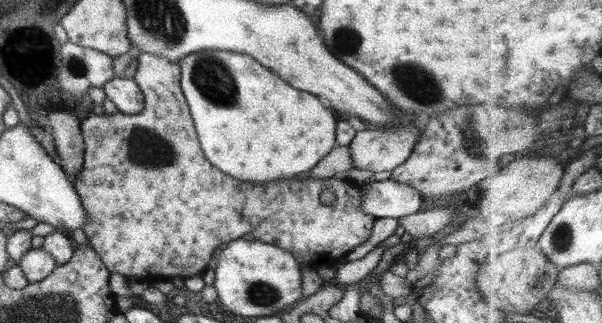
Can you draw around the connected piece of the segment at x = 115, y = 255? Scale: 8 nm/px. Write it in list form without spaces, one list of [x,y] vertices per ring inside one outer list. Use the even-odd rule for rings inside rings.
[[[141,53],[137,61],[137,71],[132,79],[145,96],[145,107],[134,116],[92,115],[81,122],[80,130],[85,144],[84,164],[77,179],[72,182],[87,210],[87,224],[82,229],[90,246],[111,273],[118,272],[126,278],[139,276],[148,281],[169,280],[174,276],[183,279],[202,276],[208,269],[214,250],[220,244],[242,238],[279,246],[291,252],[299,265],[310,263],[318,267],[331,265],[370,238],[375,218],[361,210],[360,186],[347,179],[336,176],[309,177],[306,180],[276,180],[260,186],[236,180],[208,164],[200,150],[189,106],[181,89],[179,63],[148,53]],[[324,188],[330,188],[336,194],[331,204],[320,201],[320,193]]]

